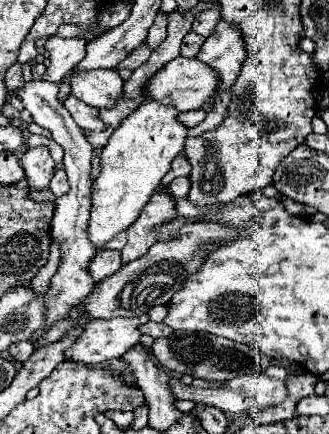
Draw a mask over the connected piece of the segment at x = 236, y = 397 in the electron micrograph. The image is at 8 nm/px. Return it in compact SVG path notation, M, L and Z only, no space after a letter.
M264 373L240 375L240 377L232 379L232 381L228 381L222 389L198 389L198 387L192 387L192 385L184 385L178 377L170 377L170 391L172 391L172 395L176 399L190 399L196 405L204 403L204 405L210 405L210 407L218 407L224 413L228 413L228 411L230 413L242 413L242 411L248 411L254 405L270 407L270 405L276 405L276 403L280 403L280 401L284 401L288 397L284 381L270 379Z

